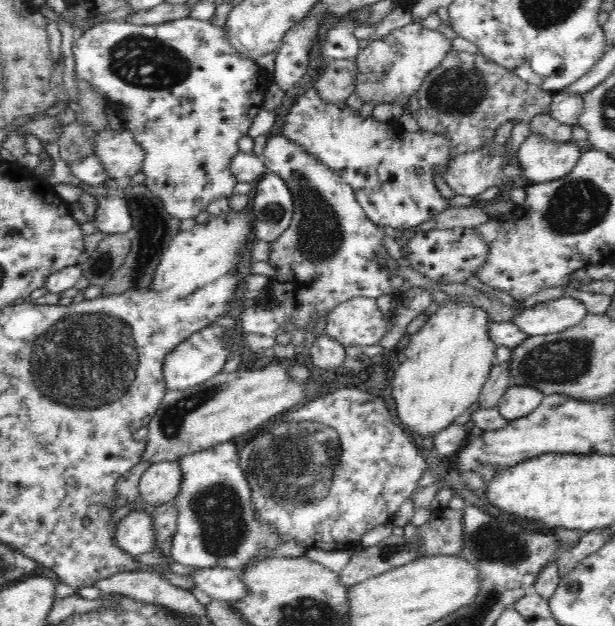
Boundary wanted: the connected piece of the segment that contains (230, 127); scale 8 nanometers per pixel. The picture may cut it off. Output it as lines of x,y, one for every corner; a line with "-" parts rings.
187,16
156,25
104,21
74,39
77,78
101,90
120,115
124,129
131,131
146,152
140,170
145,174
145,187
163,201
173,218
195,219
212,202
236,193
237,178
229,168
231,159
240,151
237,142
246,136
262,110
265,94
273,83
263,67
239,55
226,38
223,25

